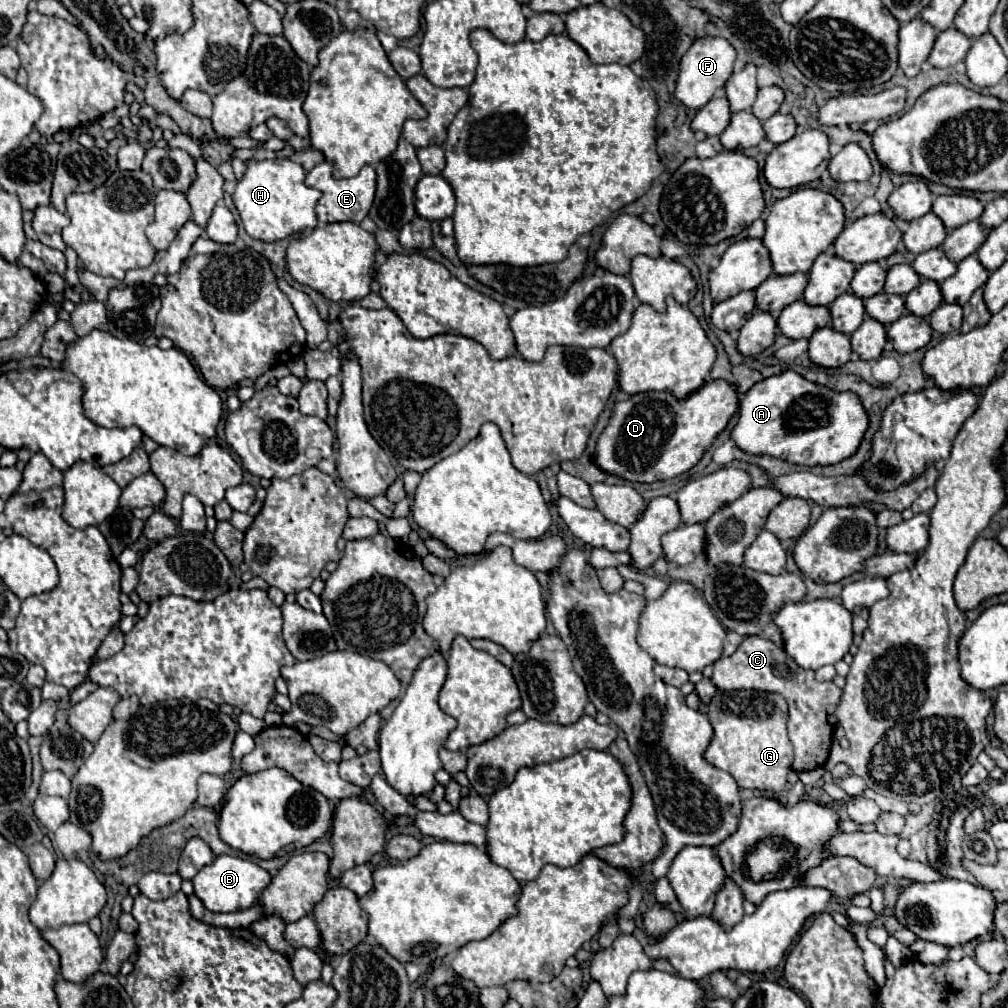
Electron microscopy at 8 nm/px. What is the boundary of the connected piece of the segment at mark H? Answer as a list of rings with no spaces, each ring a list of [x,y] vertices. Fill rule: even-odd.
[[[271,158],[247,162],[247,172],[233,192],[233,202],[239,210],[245,232],[251,238],[261,242],[277,242],[317,226],[319,220],[315,214],[315,204],[319,202],[319,196],[319,190],[305,184],[305,170],[299,164],[287,158]]]

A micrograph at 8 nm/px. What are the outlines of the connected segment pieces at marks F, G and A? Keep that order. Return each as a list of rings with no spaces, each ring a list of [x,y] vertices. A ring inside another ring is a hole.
[[[721,36],[697,38],[691,44],[691,48],[685,52],[685,56],[681,58],[679,78],[677,78],[677,86],[675,86],[675,96],[685,106],[689,106],[693,110],[699,110],[729,80],[729,76],[733,72],[733,66],[735,66],[735,60],[737,60],[735,48],[731,48],[731,44],[727,44],[727,40],[723,40]]]
[[[759,690],[717,692],[707,704],[707,718],[715,734],[705,750],[705,760],[729,772],[739,788],[767,790],[779,794],[787,786],[787,774],[793,762],[793,744],[787,738],[787,702],[781,694]]]
[[[785,370],[777,376],[757,382],[741,398],[739,424],[733,428],[731,438],[741,450],[749,454],[769,454],[803,466],[817,466],[817,464],[825,466],[851,458],[857,452],[867,428],[869,428],[867,410],[863,408],[863,404],[859,404],[859,396],[855,396],[855,392],[835,392],[823,384],[803,378],[793,370]]]

